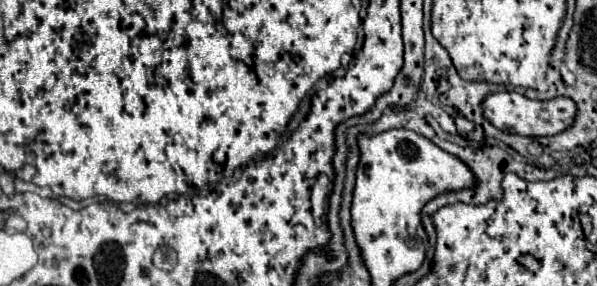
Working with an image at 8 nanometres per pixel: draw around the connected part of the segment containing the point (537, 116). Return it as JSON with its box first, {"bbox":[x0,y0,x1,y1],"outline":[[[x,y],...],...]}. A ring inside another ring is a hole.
{"bbox":[484,91,576,137],"outline":[[[504,91],[504,93],[492,93],[486,97],[484,101],[484,115],[486,119],[506,131],[506,133],[516,133],[516,135],[524,135],[524,137],[546,137],[546,135],[556,135],[566,131],[568,127],[572,127],[574,119],[576,119],[576,103],[568,97],[558,97],[558,99],[550,99],[550,101],[532,101],[516,91]]]}

